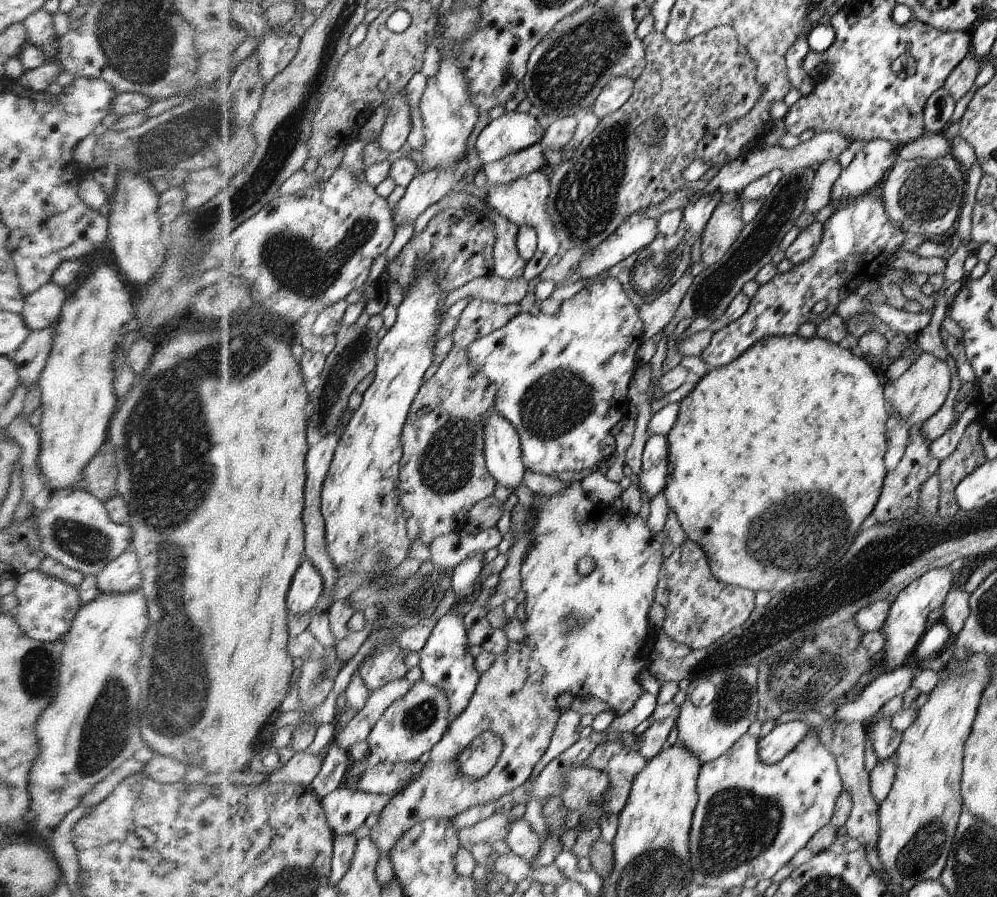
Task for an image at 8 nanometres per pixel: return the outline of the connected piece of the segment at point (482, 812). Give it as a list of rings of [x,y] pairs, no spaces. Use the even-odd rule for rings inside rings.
[[[592,731],[588,738],[579,738],[568,750],[564,750],[564,752],[558,754],[552,762],[548,762],[548,764],[540,770],[540,775],[534,781],[531,781],[531,778],[529,778],[522,786],[518,786],[518,788],[515,788],[512,792],[501,796],[495,802],[488,802],[487,805],[474,806],[467,812],[458,814],[458,816],[452,818],[455,826],[458,829],[470,828],[470,826],[474,826],[478,822],[504,811],[519,811],[531,797],[542,801],[546,796],[552,796],[552,794],[562,794],[562,802],[564,802],[564,806],[569,810],[579,812],[588,810],[588,808],[592,806],[592,803],[594,805],[597,804],[597,801],[601,799],[604,792],[608,789],[609,778],[607,773],[592,768],[584,768],[582,764],[584,764],[584,760],[594,752],[596,746],[609,741],[611,737],[611,735],[604,732]]]

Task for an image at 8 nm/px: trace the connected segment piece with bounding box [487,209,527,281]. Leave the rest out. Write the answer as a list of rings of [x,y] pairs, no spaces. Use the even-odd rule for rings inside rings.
[[[493,209],[490,210],[487,218],[495,224],[497,235],[494,250],[495,269],[492,274],[510,281],[520,278],[523,276],[527,262],[520,258],[520,254],[516,250],[518,227]]]

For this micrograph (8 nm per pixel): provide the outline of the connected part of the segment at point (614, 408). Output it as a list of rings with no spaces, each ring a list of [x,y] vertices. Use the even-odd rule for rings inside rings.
[[[608,277],[602,280],[602,282],[598,281],[592,284],[592,286],[584,287],[574,298],[570,298],[570,300],[561,303],[558,310],[559,312],[556,312],[556,314],[539,313],[534,316],[534,314],[528,313],[524,308],[523,311],[514,316],[506,326],[488,335],[483,335],[482,338],[478,338],[468,346],[468,360],[471,366],[474,367],[478,373],[481,373],[491,382],[494,382],[496,387],[499,388],[494,411],[503,418],[506,418],[519,435],[524,467],[530,469],[532,472],[546,474],[547,476],[555,476],[562,472],[590,470],[590,468],[594,468],[598,462],[607,460],[608,456],[614,452],[614,448],[616,448],[616,438],[614,438],[614,434],[612,434],[612,428],[624,418],[624,412],[622,412],[622,410],[628,410],[628,404],[630,404],[630,402],[628,402],[628,392],[624,392],[624,390],[628,390],[630,378],[632,378],[634,372],[636,372],[636,366],[638,366],[636,352],[638,352],[638,346],[640,346],[640,342],[642,342],[642,338],[644,338],[644,322],[642,322],[642,318],[640,318],[640,314],[638,314],[638,306],[633,304],[632,300],[628,298],[618,278],[615,277]]]

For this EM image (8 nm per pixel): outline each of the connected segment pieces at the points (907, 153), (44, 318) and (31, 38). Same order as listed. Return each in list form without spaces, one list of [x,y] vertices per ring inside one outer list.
[[[925,133],[920,138],[912,140],[905,148],[898,152],[898,161],[916,158],[936,159],[945,156],[953,150],[950,141],[946,140],[943,133],[930,134]]]
[[[48,282],[32,294],[28,294],[20,316],[31,332],[44,330],[57,323],[66,298],[62,286]]]
[[[42,9],[32,12],[28,18],[23,21],[27,29],[26,45],[36,44],[38,48],[44,50],[44,56],[47,60],[55,60],[58,53],[59,38],[54,34],[53,14]]]

